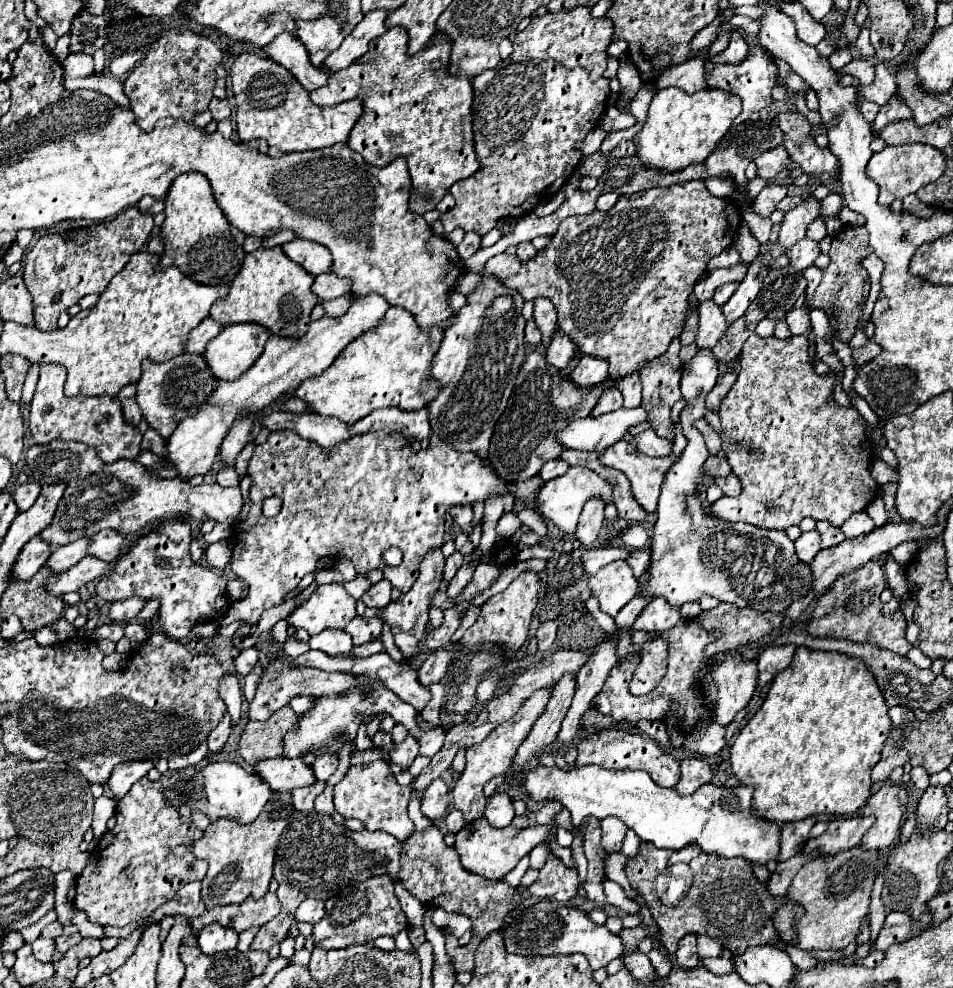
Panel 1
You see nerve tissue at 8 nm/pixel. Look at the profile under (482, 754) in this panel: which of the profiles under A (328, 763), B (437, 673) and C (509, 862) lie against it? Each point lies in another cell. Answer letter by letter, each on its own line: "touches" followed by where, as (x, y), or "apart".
A: apart
B: apart
C: touches (475, 819)

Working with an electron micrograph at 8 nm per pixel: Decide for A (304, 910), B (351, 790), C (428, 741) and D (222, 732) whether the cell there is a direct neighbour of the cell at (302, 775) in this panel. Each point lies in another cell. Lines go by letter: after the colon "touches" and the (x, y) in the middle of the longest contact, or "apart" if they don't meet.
A: apart
B: apart
C: touches (290, 757)
D: apart

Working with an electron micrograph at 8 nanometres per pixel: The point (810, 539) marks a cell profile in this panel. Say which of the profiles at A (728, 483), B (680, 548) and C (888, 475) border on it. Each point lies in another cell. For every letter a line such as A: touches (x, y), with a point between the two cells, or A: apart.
A: apart
B: touches (796, 555)
C: apart

